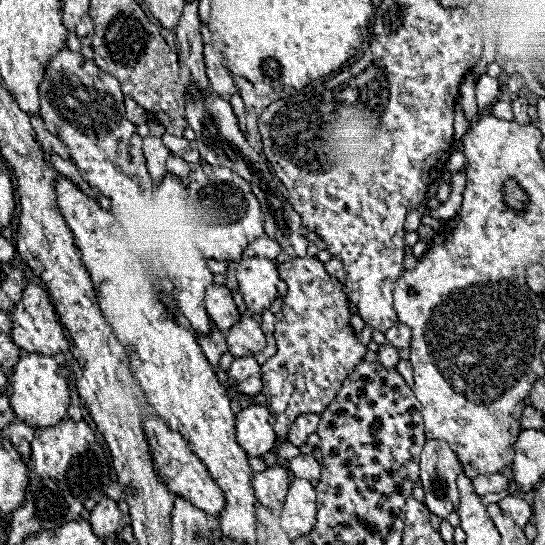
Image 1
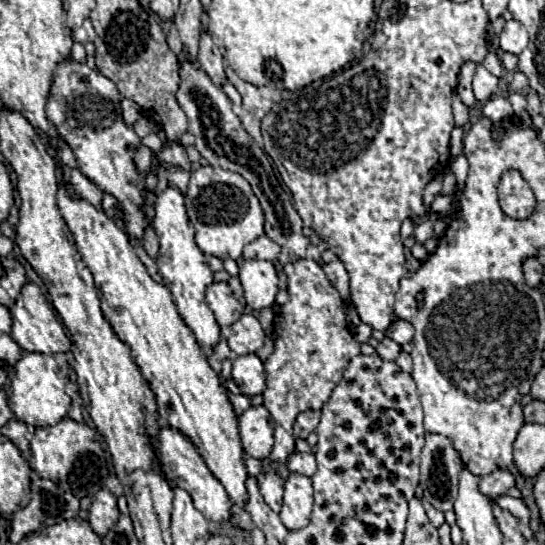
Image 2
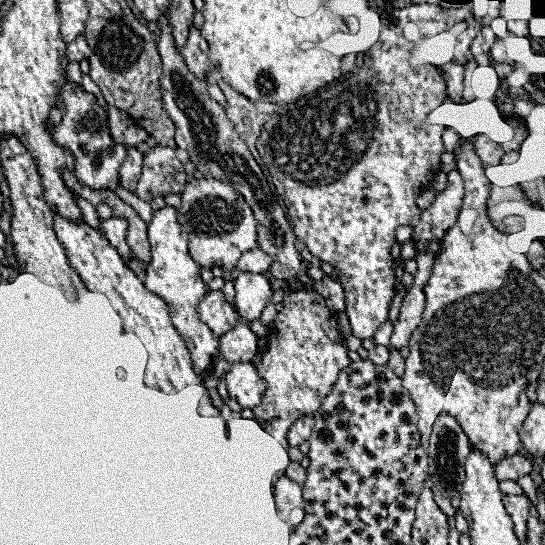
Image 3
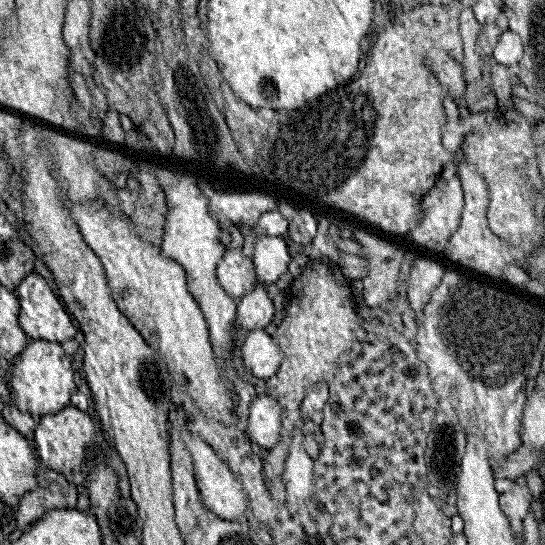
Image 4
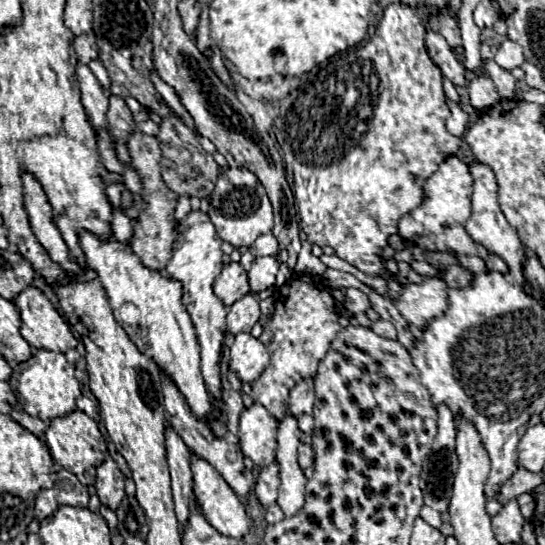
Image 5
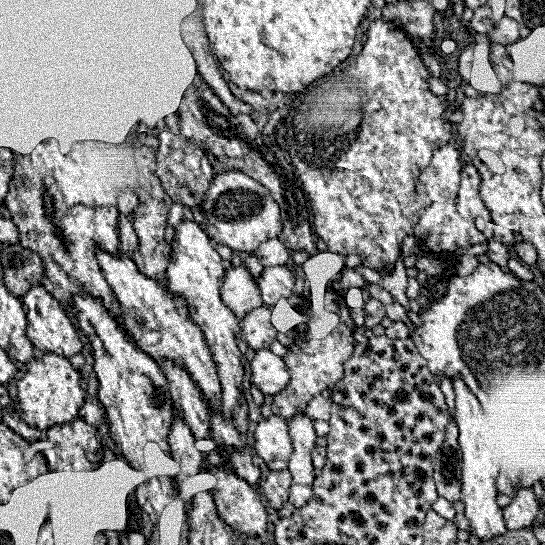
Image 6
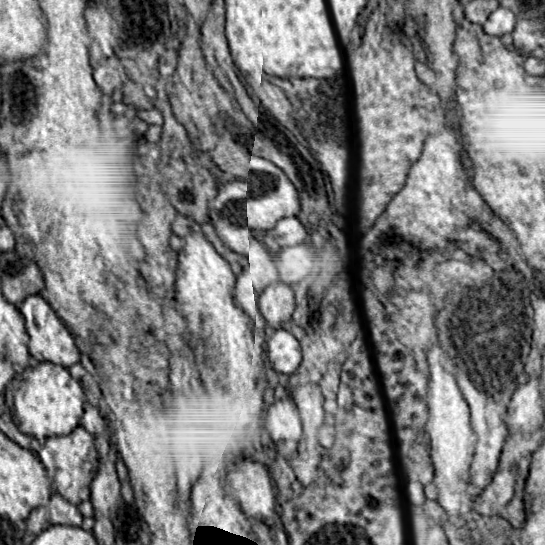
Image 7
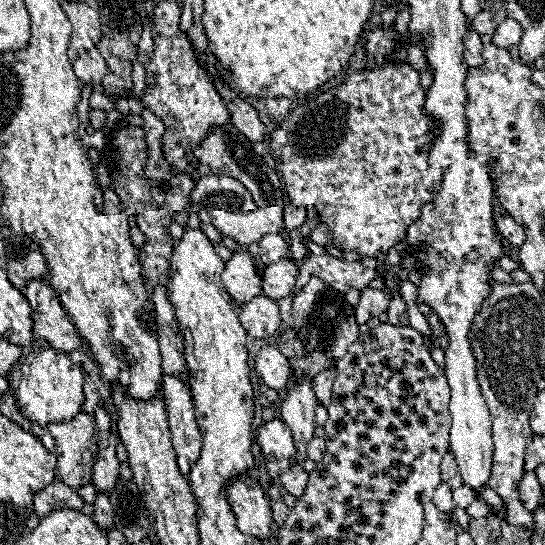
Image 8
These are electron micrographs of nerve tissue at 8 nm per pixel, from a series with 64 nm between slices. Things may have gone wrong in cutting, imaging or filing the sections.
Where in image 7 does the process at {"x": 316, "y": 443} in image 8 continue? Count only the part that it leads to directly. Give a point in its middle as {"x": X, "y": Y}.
{"x": 327, "y": 435}

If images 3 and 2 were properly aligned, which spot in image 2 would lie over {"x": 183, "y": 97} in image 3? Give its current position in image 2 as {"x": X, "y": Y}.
{"x": 191, "y": 85}

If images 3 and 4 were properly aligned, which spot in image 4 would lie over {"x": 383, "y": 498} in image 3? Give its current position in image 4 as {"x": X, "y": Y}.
{"x": 396, "y": 474}

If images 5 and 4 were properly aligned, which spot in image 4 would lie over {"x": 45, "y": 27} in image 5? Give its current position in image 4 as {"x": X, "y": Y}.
{"x": 44, "y": 47}

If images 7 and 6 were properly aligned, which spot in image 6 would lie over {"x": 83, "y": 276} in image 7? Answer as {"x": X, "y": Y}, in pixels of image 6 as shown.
{"x": 84, "y": 266}

